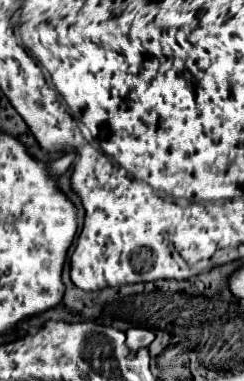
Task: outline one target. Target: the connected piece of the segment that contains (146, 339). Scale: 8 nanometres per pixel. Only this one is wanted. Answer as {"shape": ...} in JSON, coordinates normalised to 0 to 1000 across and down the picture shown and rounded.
{"shape":[[[537,858],[537,864],[520,864],[520,911],[537,916],[545,932],[578,911],[611,911],[627,890],[635,890],[635,879],[627,879],[619,864],[594,864],[594,858]]]}

